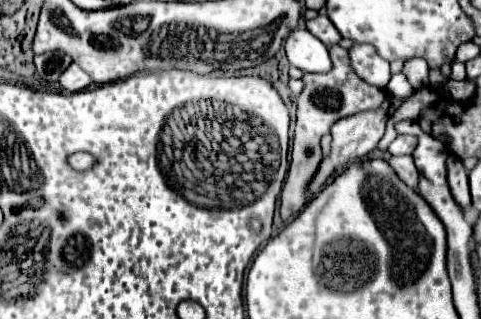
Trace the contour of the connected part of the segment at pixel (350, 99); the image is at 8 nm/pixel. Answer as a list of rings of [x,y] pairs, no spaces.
[[[333,44],[329,48],[333,68],[325,74],[303,74],[303,90],[297,98],[297,122],[295,122],[295,138],[293,138],[293,160],[287,172],[287,180],[281,192],[281,220],[287,222],[307,204],[307,184],[315,176],[319,162],[323,160],[319,140],[323,134],[331,130],[331,126],[345,116],[353,116],[365,110],[377,110],[383,104],[383,90],[363,82],[349,64],[349,54],[345,48]]]

